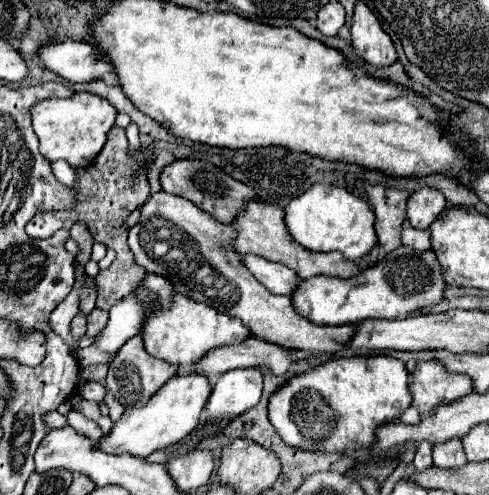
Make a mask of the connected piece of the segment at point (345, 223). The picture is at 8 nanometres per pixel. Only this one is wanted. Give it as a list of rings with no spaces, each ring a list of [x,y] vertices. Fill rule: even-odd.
[[[312,186],[302,196],[294,198],[288,204],[288,210],[284,208],[284,222],[288,232],[300,246],[316,252],[338,250],[348,260],[360,260],[378,244],[374,232],[374,212],[370,210],[370,206],[352,192],[338,186]]]

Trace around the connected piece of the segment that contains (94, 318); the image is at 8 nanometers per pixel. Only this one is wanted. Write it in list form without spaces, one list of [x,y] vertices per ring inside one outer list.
[[[94,308],[94,310],[88,314],[88,336],[92,336],[92,338],[100,336],[102,330],[106,328],[106,322],[108,322],[108,312]]]

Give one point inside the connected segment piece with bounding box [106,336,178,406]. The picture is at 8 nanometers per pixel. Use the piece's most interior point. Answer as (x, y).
(134, 377)

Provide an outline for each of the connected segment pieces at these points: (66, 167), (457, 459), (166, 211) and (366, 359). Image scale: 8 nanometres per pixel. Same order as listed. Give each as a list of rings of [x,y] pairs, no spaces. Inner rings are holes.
[[[56,160],[50,166],[52,166],[52,174],[56,176],[56,180],[62,182],[64,186],[72,186],[76,182],[76,174],[66,160]]]
[[[448,440],[446,444],[436,444],[432,456],[434,456],[434,466],[446,468],[446,470],[464,466],[468,462],[464,456],[460,440]]]
[[[158,192],[140,208],[140,220],[128,230],[128,244],[136,264],[148,274],[166,278],[178,294],[194,302],[210,304],[222,314],[240,318],[250,334],[264,342],[312,354],[336,354],[342,344],[350,342],[356,332],[352,324],[316,326],[294,312],[290,296],[276,296],[254,280],[234,250],[234,236],[236,230],[230,224],[220,224],[214,216],[190,204],[190,200]],[[232,298],[238,298],[234,306]]]
[[[342,356],[326,364],[320,364],[304,374],[294,376],[290,382],[280,386],[268,400],[268,418],[280,438],[300,450],[316,452],[338,452],[346,454],[350,450],[370,448],[374,444],[374,430],[386,422],[394,422],[410,406],[408,390],[410,374],[404,362],[390,356]]]

